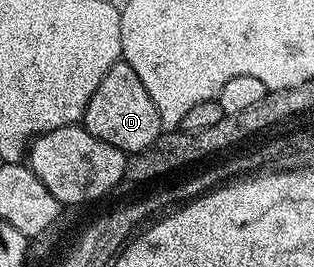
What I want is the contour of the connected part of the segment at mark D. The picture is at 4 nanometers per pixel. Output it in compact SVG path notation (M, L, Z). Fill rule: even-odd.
M123 60L114 62L107 76L103 76L99 88L95 88L95 96L91 96L85 109L83 125L91 136L125 151L129 156L145 150L163 133L155 100L147 96L147 88L143 88L143 80L135 76L135 68Z

